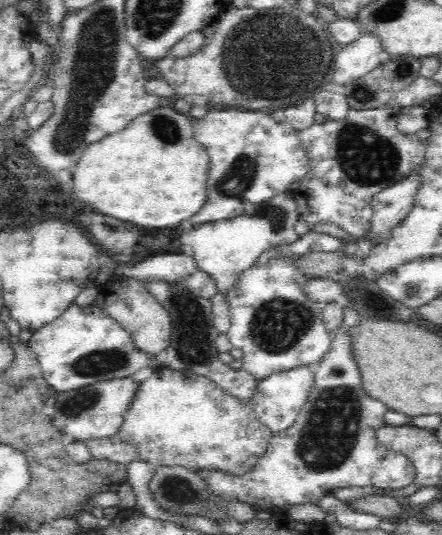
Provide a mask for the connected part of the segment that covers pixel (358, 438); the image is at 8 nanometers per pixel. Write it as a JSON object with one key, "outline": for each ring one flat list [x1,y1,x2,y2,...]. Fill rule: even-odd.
{"outline":[[348,313,345,316,344,330,341,330,331,343,330,353,323,362,314,368,314,384,308,399,300,409,296,423,279,436,270,439,266,450,259,456,257,464,240,476,222,470,204,469,200,477,209,484,215,496,234,498,246,502,256,510,266,510,270,506,288,506,294,504,318,504,324,496,332,495,338,488,372,486,378,490,401,490,414,482,415,470,410,460,404,455,388,452,377,445,375,439,378,428,386,425,388,408,364,394,356,364,352,362,348,344,348,326,358,324,358,314]]}

